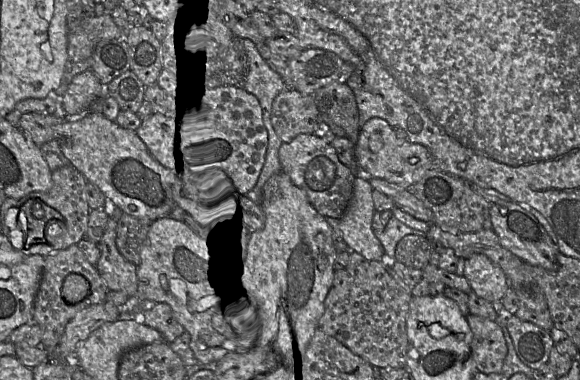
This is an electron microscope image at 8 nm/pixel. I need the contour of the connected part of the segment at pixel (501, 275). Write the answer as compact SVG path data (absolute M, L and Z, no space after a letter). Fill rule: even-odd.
M473 254L465 259L464 277L477 296L491 303L502 301L509 290L504 271L483 254Z

